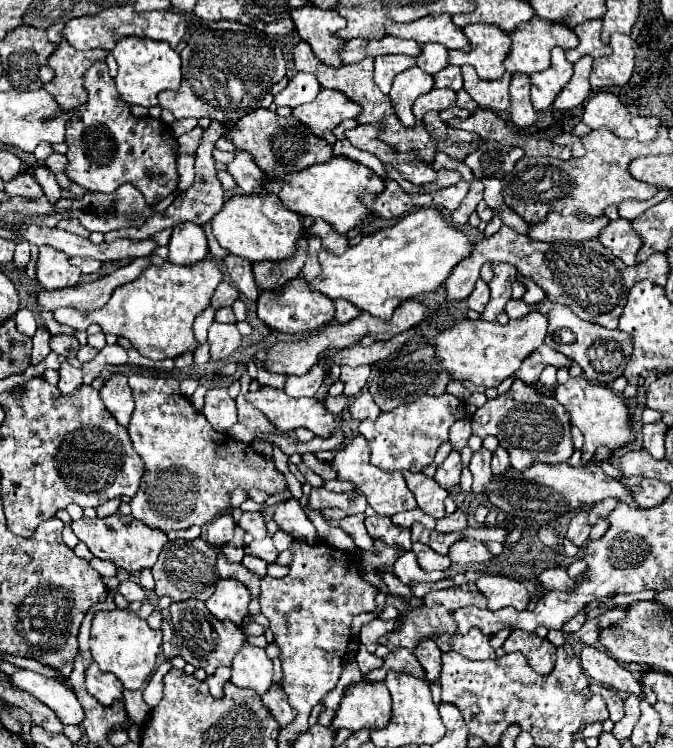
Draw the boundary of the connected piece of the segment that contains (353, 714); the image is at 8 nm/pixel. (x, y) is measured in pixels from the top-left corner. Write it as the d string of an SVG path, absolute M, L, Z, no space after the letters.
M361 681L347 689L333 727L343 727L349 731L361 729L383 729L391 717L391 697L385 683Z

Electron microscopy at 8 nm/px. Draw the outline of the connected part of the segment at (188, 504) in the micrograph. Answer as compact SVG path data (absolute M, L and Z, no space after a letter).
M131 375L129 387L135 397L135 413L129 423L129 437L133 443L135 453L145 463L145 473L141 477L141 485L133 499L129 501L131 515L149 525L151 529L161 529L163 533L177 531L177 529L189 529L193 525L203 527L205 523L213 521L215 517L227 513L231 509L229 495L237 489L263 489L267 493L281 493L287 489L287 481L281 471L275 469L273 461L259 455L251 445L231 439L223 433L217 433L211 429L211 425L205 421L205 417L195 411L179 391L179 381L173 377L143 377L143 375Z

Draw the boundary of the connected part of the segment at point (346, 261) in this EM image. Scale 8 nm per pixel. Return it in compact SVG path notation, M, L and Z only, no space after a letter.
M417 209L373 235L365 235L357 245L351 245L343 255L333 255L327 249L319 251L321 273L309 283L313 291L329 299L345 299L357 309L379 319L389 319L403 299L419 293L435 291L449 277L451 269L469 257L473 245L469 237L451 227L441 211Z

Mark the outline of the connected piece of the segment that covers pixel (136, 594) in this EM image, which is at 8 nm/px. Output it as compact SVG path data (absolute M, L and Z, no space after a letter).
M123 581L119 583L117 591L127 599L127 601L141 601L145 597L145 589L133 581Z

